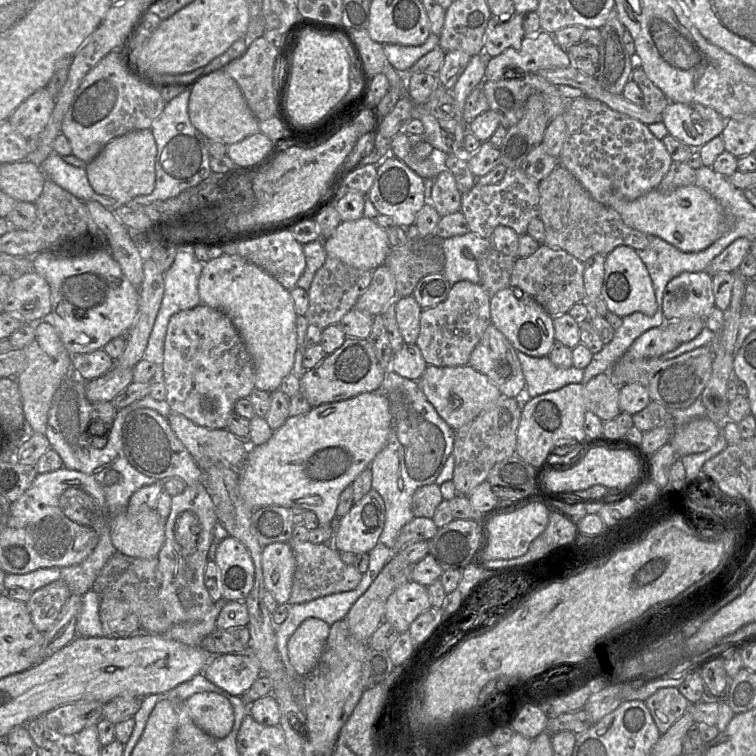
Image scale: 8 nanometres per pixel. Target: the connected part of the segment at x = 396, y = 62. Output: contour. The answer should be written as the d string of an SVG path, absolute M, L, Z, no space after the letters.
M430 34L428 39L419 46L405 46L400 44L384 44L385 55L398 72L408 74L410 68L425 54L439 47L439 35Z

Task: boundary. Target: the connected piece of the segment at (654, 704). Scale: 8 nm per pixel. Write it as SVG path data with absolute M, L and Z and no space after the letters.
M674 687L659 689L647 698L645 704L661 735L666 733L691 705L678 688Z

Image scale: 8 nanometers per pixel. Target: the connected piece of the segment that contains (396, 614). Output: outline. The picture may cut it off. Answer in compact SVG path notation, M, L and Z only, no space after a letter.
M411 581L389 596L384 621L392 624L399 633L405 633L413 621L431 607L427 587Z

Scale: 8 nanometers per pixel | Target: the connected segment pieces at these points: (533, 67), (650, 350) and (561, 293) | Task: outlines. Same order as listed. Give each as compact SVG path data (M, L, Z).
M539 31L533 36L526 36L518 46L487 58L485 80L513 79L524 73L568 68L570 65L566 49L557 44L553 34Z
M663 315L664 326L651 328L644 332L633 342L628 352L635 358L659 358L676 349L680 343L675 335L666 329L666 323L667 320Z
M541 244L532 255L517 258L510 276L510 287L519 288L539 303L552 317L568 313L570 308L585 299L584 263L560 248L551 248Z

